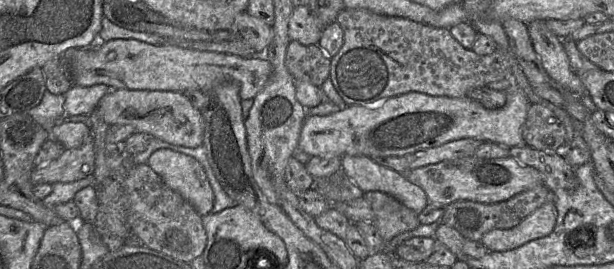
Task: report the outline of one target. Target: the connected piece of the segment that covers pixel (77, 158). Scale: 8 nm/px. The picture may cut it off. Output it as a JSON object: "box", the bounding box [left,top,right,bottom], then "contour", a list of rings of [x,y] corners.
{"box":[31,135,95,183],"contour":[[[92,135],[79,148],[64,149],[60,157],[41,168],[34,168],[31,183],[69,183],[93,175],[95,142]]]}

